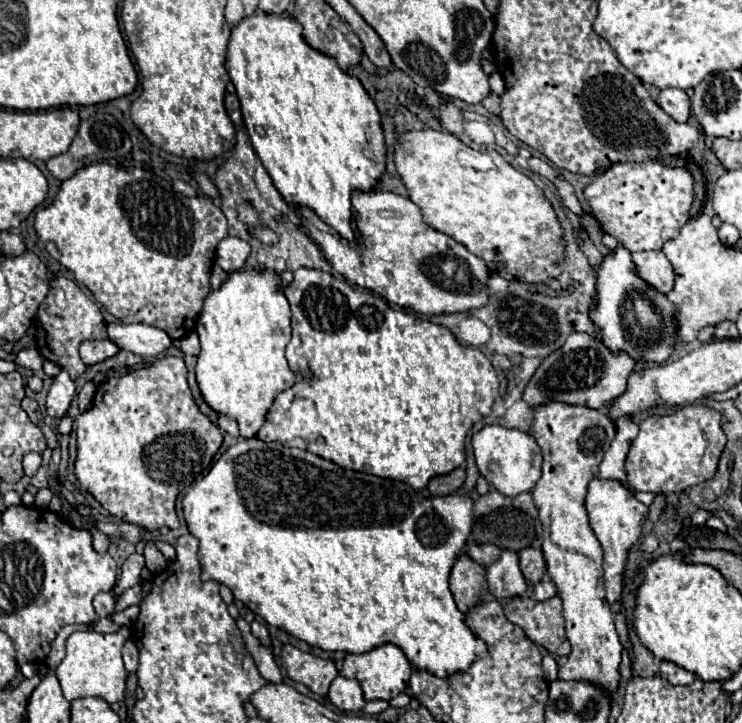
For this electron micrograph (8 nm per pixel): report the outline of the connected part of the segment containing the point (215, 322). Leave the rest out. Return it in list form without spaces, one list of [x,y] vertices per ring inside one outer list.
[[[234,272],[230,280],[206,296],[204,308],[196,326],[200,336],[200,354],[196,364],[196,380],[204,402],[220,416],[234,418],[240,426],[240,436],[254,438],[260,426],[266,422],[266,414],[274,398],[296,382],[296,374],[290,370],[284,348],[290,342],[290,304],[284,296],[284,288],[278,286],[280,278],[276,272]]]

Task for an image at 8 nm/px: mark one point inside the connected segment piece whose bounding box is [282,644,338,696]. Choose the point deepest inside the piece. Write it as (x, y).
(317, 674)

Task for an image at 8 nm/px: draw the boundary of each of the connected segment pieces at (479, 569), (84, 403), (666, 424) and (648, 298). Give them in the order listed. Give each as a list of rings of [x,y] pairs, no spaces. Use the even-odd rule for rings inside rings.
[[[460,554],[450,574],[450,590],[454,594],[458,610],[468,612],[480,602],[480,590],[484,582],[486,582],[484,566],[474,562],[468,554]]]
[[[86,382],[84,388],[80,390],[78,400],[80,400],[80,410],[82,410],[82,412],[90,408],[90,402],[92,402],[92,398],[94,398],[94,392],[96,392],[96,386],[94,386],[92,382]]]
[[[684,406],[668,416],[646,418],[626,458],[628,484],[642,492],[672,494],[710,480],[726,446],[720,422],[722,414],[708,406]]]
[[[620,242],[618,246],[606,254],[600,262],[600,268],[598,268],[598,274],[596,274],[596,302],[594,306],[590,308],[590,320],[592,324],[596,326],[598,334],[602,336],[602,342],[604,346],[608,346],[614,354],[618,352],[626,352],[630,358],[636,358],[636,364],[646,364],[646,362],[656,362],[656,364],[662,364],[666,362],[676,344],[678,344],[678,320],[676,320],[676,306],[666,298],[666,294],[660,294],[656,288],[648,286],[636,272],[636,264],[632,262],[632,254],[628,248],[624,248]],[[638,302],[644,306],[638,308],[638,310],[644,310],[644,326],[638,322],[636,318],[636,306]]]

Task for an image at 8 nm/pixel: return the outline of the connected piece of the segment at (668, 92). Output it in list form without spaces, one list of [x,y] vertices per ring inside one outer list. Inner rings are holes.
[[[664,88],[664,90],[660,90],[658,104],[676,122],[686,122],[690,118],[690,98],[680,88]]]

